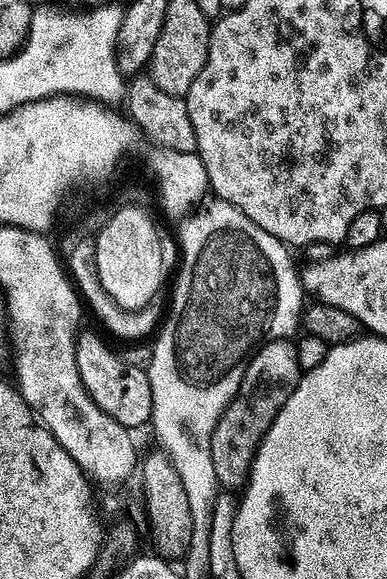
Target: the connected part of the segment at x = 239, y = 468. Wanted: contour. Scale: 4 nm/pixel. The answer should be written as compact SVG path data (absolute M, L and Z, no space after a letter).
M291 339L269 340L251 353L236 397L218 418L218 426L214 426L214 434L210 438L214 474L221 489L240 490L245 487L252 459L256 456L264 435L270 430L278 410L282 410L286 398L290 398L290 394L298 386L301 375L296 346Z

